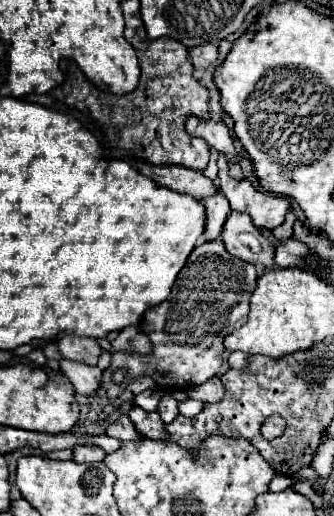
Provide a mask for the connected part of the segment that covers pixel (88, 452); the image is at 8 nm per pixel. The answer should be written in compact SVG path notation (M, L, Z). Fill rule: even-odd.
M76 446L74 448L74 462L78 464L92 464L92 462L102 462L106 456L106 452L98 446Z

